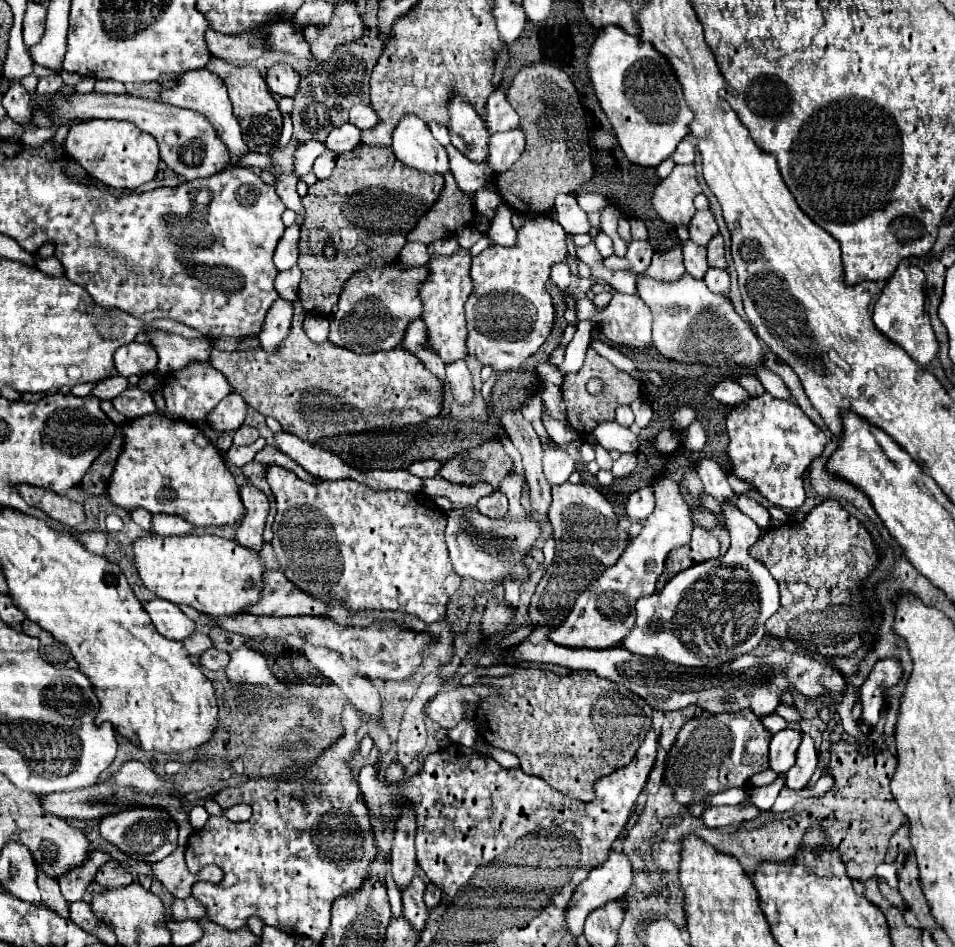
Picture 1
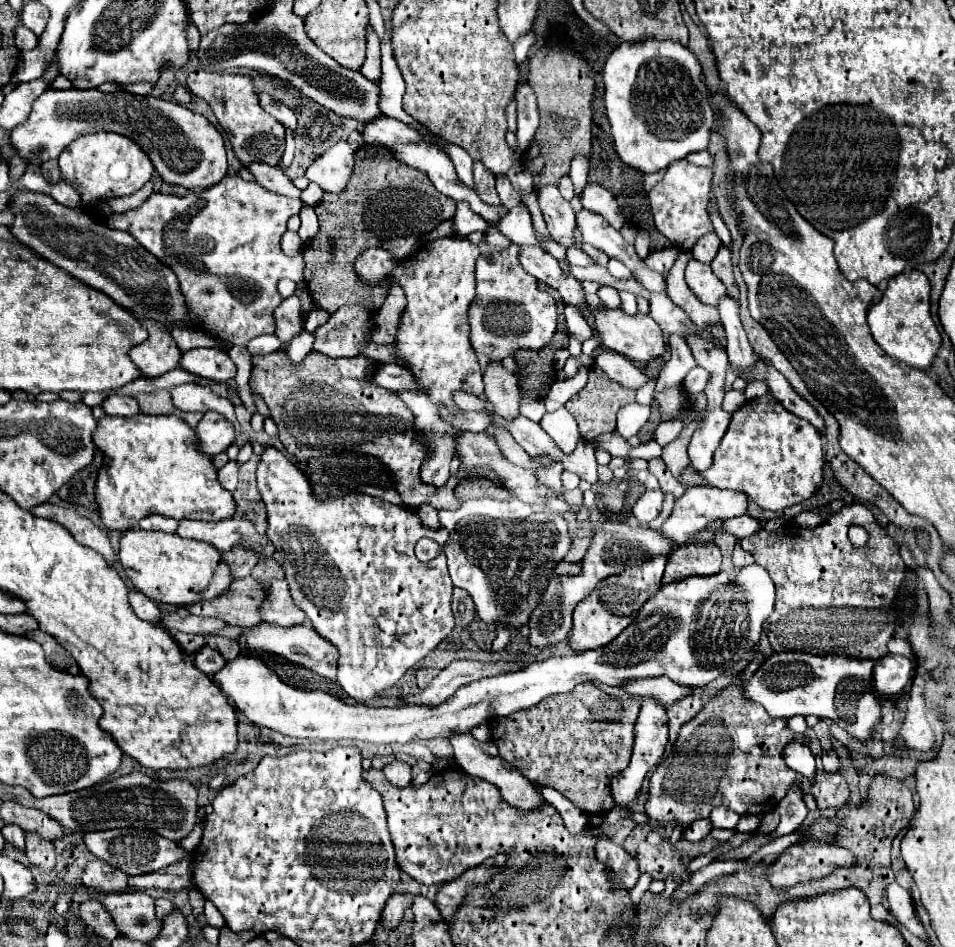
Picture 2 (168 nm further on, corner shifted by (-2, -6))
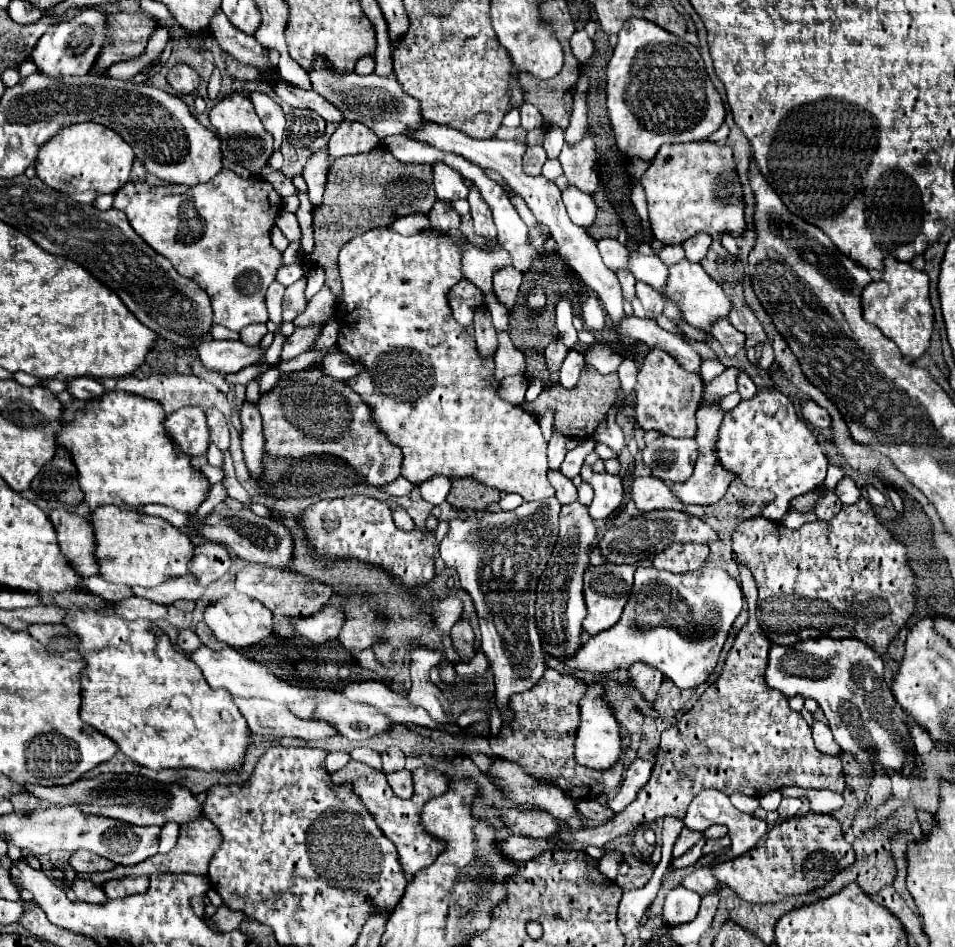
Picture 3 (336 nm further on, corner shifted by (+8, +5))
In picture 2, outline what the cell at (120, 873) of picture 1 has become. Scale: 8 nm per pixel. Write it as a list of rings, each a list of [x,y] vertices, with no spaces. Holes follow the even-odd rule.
[[[102,864],[86,866],[82,882],[86,888],[94,888],[100,892],[126,892],[128,890],[128,876],[122,870],[110,868],[106,870]]]

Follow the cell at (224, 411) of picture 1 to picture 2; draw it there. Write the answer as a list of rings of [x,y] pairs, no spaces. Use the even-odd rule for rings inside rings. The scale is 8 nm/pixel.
[[[216,412],[204,414],[204,418],[196,428],[196,434],[200,440],[200,452],[208,456],[216,456],[224,452],[236,440],[232,422],[228,422],[222,414],[216,414]]]

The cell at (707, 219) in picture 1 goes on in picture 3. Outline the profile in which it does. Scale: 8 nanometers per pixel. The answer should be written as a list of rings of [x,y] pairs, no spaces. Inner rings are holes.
[[[698,233],[690,239],[686,239],[686,243],[682,243],[684,251],[686,251],[686,259],[690,263],[700,263],[704,257],[706,257],[706,251],[712,243],[712,237],[706,235],[706,233]]]

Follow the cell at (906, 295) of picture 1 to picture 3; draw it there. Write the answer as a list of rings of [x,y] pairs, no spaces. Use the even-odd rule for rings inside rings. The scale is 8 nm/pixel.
[[[890,256],[886,259],[886,269],[878,281],[872,281],[864,293],[862,293],[862,307],[864,307],[864,319],[874,323],[888,339],[892,339],[904,357],[918,359],[930,345],[932,337],[932,325],[934,325],[934,309],[930,305],[930,279],[924,271],[914,269],[910,263],[896,261]]]

